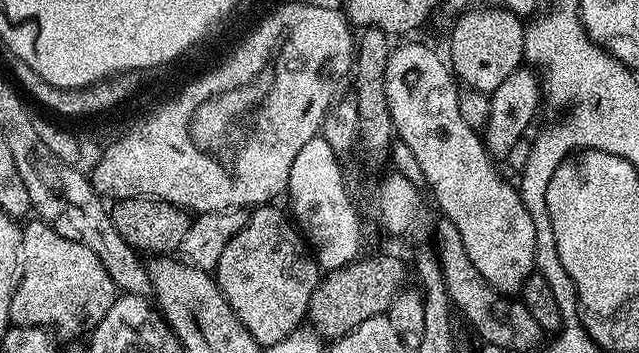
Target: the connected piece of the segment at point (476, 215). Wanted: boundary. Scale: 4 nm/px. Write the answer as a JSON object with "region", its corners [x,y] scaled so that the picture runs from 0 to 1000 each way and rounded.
{"region":[[[626,119],[615,133],[613,150],[607,156],[604,176],[604,289],[610,300],[610,334],[613,337],[613,360],[623,397],[642,414],[643,433],[648,436],[649,456],[660,470],[660,490],[665,496],[668,541],[676,541],[676,555],[682,564],[682,578],[689,586],[689,612],[701,623],[710,640],[710,652],[717,652],[717,663],[723,674],[723,697],[729,697],[729,720],[736,720],[736,742],[742,742],[742,765],[748,765],[748,776],[754,776],[754,788],[761,788],[761,799],[767,810],[773,810],[773,822],[779,822],[786,833],[812,830],[814,813],[823,799],[823,788],[839,756],[839,654],[836,652],[836,618],[829,618],[829,595],[823,595],[823,584],[817,572],[809,524],[801,521],[795,510],[789,510],[789,499],[775,476],[772,445],[764,439],[764,422],[759,419],[753,377],[746,365],[729,357],[729,346],[723,337],[723,323],[717,314],[717,289],[720,286],[720,261],[717,258],[715,229],[710,224],[710,207],[698,178],[696,161],[689,159],[676,136],[668,136],[664,125],[632,125],[638,119]]]}

